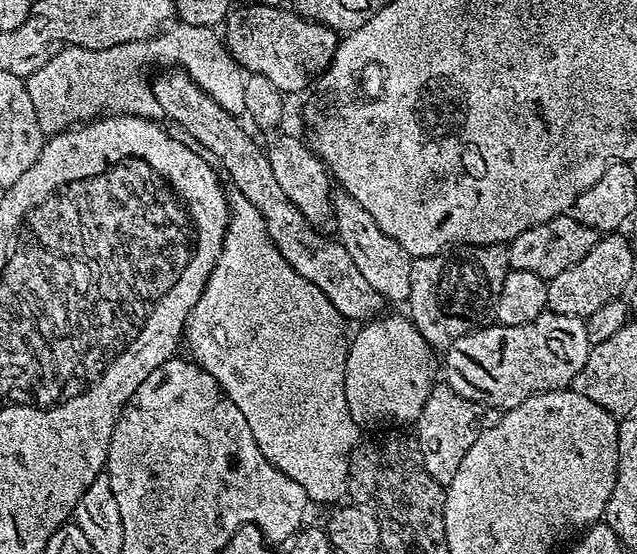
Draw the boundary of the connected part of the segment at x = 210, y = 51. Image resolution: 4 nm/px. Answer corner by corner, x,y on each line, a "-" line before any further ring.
173,23
154,33
146,41
128,41
110,49
84,49
76,45
59,51
59,55
52,57
42,69
25,78
27,95
31,95
31,103
35,107
39,127
46,135
52,135
64,133
70,127
76,127
102,115
160,118
162,116
161,107
153,94
150,78
148,76
145,78
149,65
176,67
180,72
188,75
192,81
199,83
199,87
203,87
203,91
207,91
207,95
211,95
211,99
215,99
215,103
219,103
219,107
223,107
224,111
234,115
245,113
243,98
247,74
241,64
229,53
222,34
216,28
208,29
207,27

